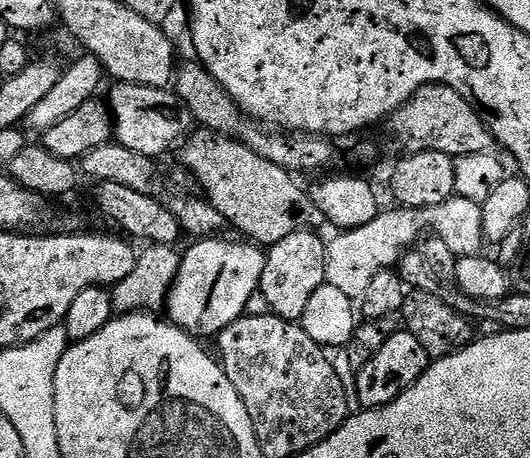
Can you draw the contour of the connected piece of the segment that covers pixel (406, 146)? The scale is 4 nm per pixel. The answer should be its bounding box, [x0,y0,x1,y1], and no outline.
[387,84,495,160]

